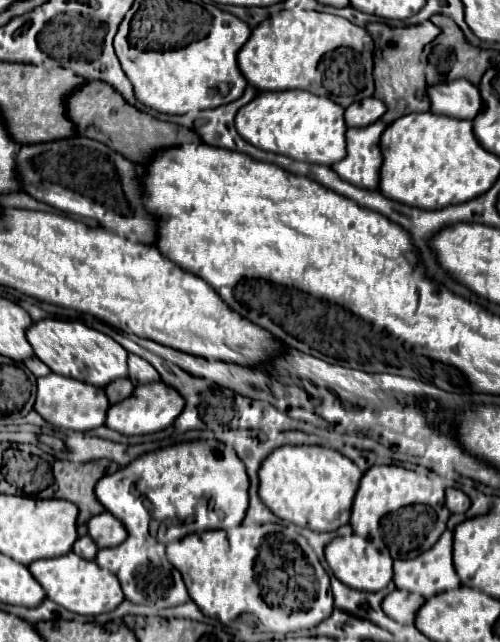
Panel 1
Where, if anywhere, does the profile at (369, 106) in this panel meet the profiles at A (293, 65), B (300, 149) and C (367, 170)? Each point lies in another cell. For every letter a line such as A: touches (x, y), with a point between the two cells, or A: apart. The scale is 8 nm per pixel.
A: touches (358, 101)
B: touches (344, 118)
C: touches (365, 125)

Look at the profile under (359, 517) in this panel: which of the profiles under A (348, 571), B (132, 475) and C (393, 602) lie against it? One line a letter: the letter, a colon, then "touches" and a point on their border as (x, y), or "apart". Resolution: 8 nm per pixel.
A: touches (361, 537)
B: apart
C: apart

